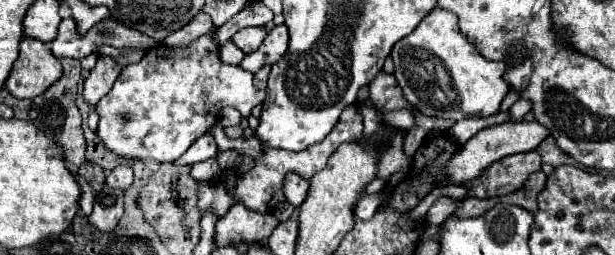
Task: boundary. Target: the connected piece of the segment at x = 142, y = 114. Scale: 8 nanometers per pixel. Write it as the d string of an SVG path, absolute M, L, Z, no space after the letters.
M208 32L182 48L158 46L146 52L138 64L122 68L112 90L96 104L96 112L100 116L98 136L106 148L124 158L152 158L158 162L172 162L206 134L206 130L218 120L224 106L242 106L242 116L248 118L252 108L262 104L266 92L254 88L252 72L246 72L240 66L222 64L218 52L220 48L212 40L212 32Z

